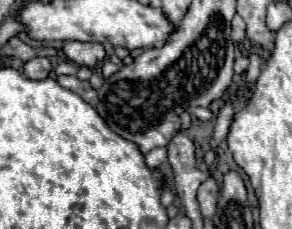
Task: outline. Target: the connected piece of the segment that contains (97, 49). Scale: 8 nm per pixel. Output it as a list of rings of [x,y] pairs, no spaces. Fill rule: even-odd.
[[[68,40],[68,42],[64,42],[62,52],[66,54],[68,60],[72,60],[72,62],[76,62],[80,66],[88,66],[88,68],[94,68],[106,56],[104,46],[98,44],[98,42],[76,42],[76,40]]]

